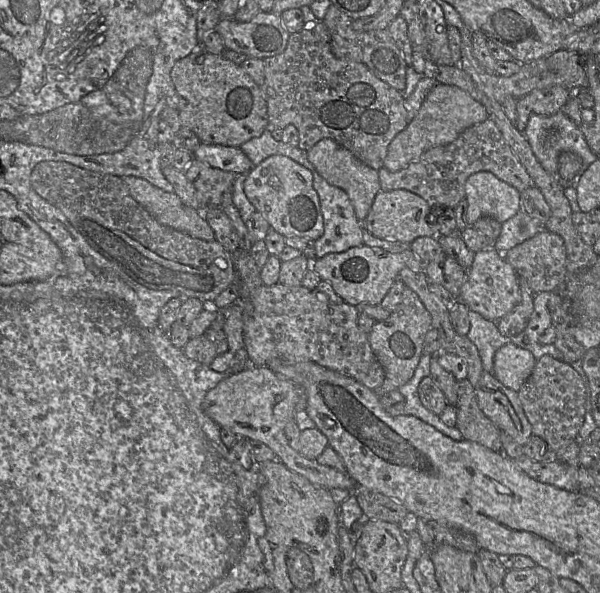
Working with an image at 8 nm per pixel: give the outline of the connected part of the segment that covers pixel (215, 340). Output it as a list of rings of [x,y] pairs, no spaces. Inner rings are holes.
[[[211,326],[201,336],[191,338],[183,352],[194,361],[210,366],[213,360],[229,350],[226,335],[220,327]]]

